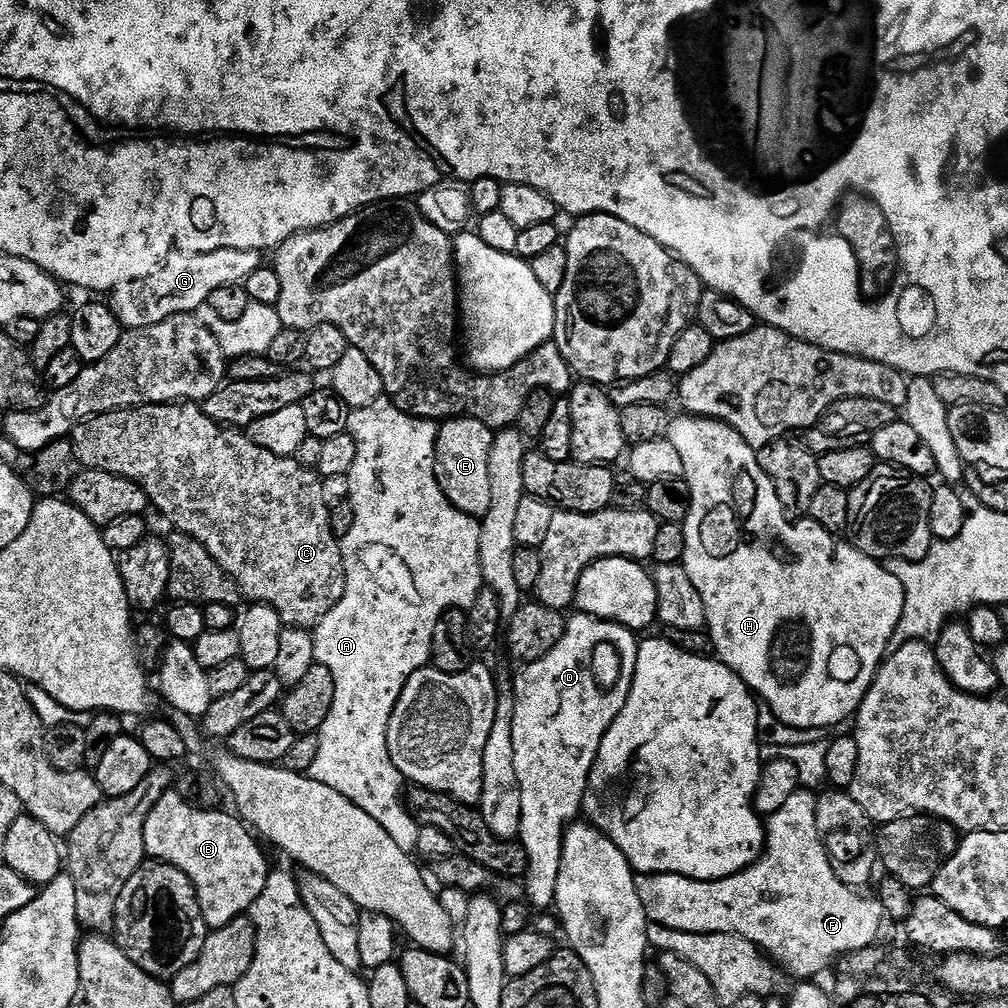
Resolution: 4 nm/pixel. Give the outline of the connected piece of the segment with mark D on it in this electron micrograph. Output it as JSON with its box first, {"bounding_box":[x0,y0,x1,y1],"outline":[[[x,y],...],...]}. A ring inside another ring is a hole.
{"bounding_box":[512,614,638,909],"outline":[[[583,614],[573,615],[565,626],[565,636],[545,657],[540,661],[534,661],[523,669],[520,677],[515,677],[514,691],[516,694],[516,705],[514,706],[514,724],[512,726],[512,737],[514,738],[514,771],[518,773],[518,786],[522,790],[522,830],[520,831],[519,842],[526,850],[528,859],[528,873],[523,877],[522,883],[526,893],[526,900],[533,909],[551,909],[556,902],[556,891],[558,890],[558,870],[562,870],[562,846],[564,845],[564,834],[568,831],[568,825],[573,823],[581,815],[584,807],[584,795],[588,789],[588,779],[592,773],[592,767],[596,761],[598,750],[602,746],[602,738],[606,730],[618,718],[622,706],[626,706],[628,695],[632,689],[634,678],[634,666],[638,658],[638,636],[628,628],[620,624],[612,624],[608,620],[597,620],[595,616]],[[608,652],[608,668],[600,672],[600,655]]]}

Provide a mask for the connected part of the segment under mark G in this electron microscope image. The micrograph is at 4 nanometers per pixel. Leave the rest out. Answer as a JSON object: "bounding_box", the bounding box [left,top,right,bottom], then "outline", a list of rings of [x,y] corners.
{"bounding_box":[110,248,261,329],"outline":[[[233,248],[213,252],[176,252],[154,274],[134,282],[122,282],[122,286],[113,288],[110,293],[112,313],[125,329],[154,326],[171,316],[195,313],[196,308],[208,303],[210,294],[214,294],[218,286],[243,284],[254,270],[261,268],[260,259],[261,253],[255,250]]]}

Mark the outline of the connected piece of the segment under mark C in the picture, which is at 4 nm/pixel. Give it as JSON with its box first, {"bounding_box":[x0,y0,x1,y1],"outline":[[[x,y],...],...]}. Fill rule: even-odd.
{"bounding_box":[70,402,346,629],"outline":[[[177,402],[174,404],[142,404],[138,408],[122,408],[119,412],[107,412],[101,416],[94,416],[87,422],[81,422],[72,429],[70,439],[74,446],[77,461],[85,469],[98,472],[109,472],[115,476],[125,476],[132,480],[139,488],[143,488],[148,495],[149,505],[157,508],[173,525],[177,532],[185,532],[194,537],[226,570],[228,577],[233,580],[241,593],[249,601],[265,604],[278,610],[280,621],[285,626],[293,628],[311,629],[319,624],[321,618],[330,614],[334,606],[344,596],[346,590],[346,570],[344,569],[344,555],[340,549],[340,540],[331,533],[329,508],[322,498],[322,479],[315,471],[304,468],[296,459],[290,456],[270,454],[270,450],[262,450],[247,434],[236,426],[221,426],[204,413],[203,407],[196,402]]]}

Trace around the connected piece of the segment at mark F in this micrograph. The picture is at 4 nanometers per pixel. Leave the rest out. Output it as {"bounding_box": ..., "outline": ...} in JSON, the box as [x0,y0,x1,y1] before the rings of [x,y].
{"bounding_box":[636,790,886,982],"outline":[[[807,790],[790,794],[790,799],[787,800],[786,806],[782,806],[782,810],[778,810],[772,816],[767,817],[764,853],[749,868],[742,870],[738,874],[727,876],[721,880],[691,880],[688,876],[675,876],[669,872],[637,875],[636,889],[638,890],[638,898],[642,898],[644,913],[648,915],[649,921],[666,926],[670,930],[682,930],[683,932],[733,932],[738,934],[742,938],[757,944],[783,971],[785,968],[793,976],[793,981],[796,982],[811,981],[813,978],[816,978],[819,972],[826,971],[831,964],[833,967],[834,962],[839,961],[841,956],[849,956],[851,952],[873,947],[877,943],[876,935],[879,934],[880,927],[886,924],[884,908],[875,895],[864,896],[868,894],[861,894],[857,889],[846,886],[840,881],[838,874],[834,874],[832,860],[828,856],[828,851],[824,849],[823,838],[818,834],[818,818],[816,817],[817,799],[817,793],[807,792]]]}

